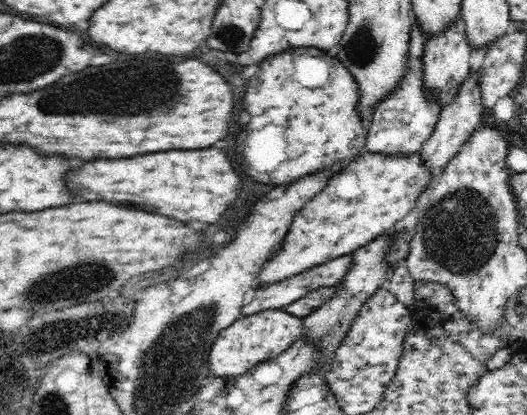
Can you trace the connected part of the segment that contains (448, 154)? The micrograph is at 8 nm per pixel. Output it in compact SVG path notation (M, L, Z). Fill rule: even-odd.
M469 72L467 79L461 82L457 90L455 99L442 107L442 111L433 131L432 137L429 137L427 141L421 146L419 155L424 165L430 170L431 176L433 176L434 182L439 178L445 167L457 157L456 153L459 148L471 137L471 133L475 131L475 127L483 121L483 103L481 96L481 88L479 88L479 78L477 78L476 72Z

